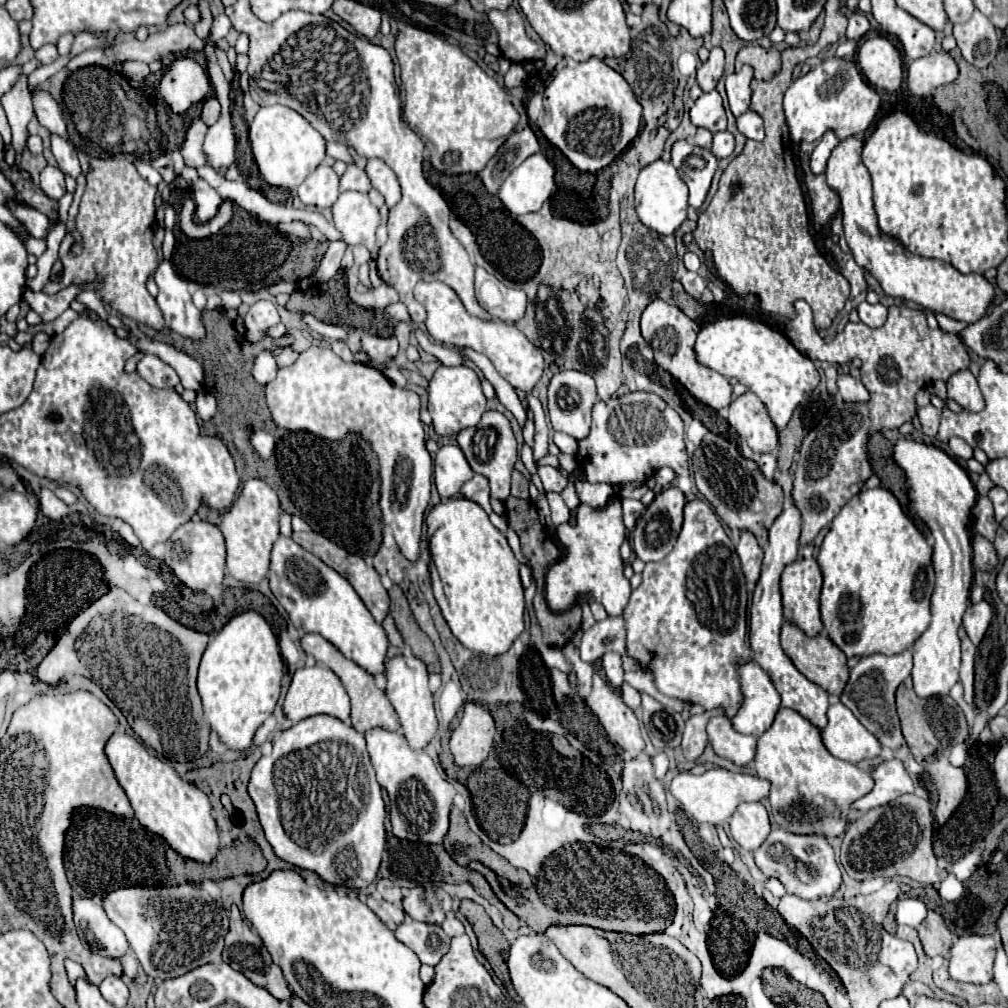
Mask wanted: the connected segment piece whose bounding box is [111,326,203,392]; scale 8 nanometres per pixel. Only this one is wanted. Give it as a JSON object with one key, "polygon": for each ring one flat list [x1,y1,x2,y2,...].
{"polygon":[[111,326,111,330,113,330,119,338,129,340,139,352,155,354,155,356,159,356,163,362,167,362,171,368,175,368,175,372,177,372,179,378,181,378,183,388,189,388,189,390,195,390,195,392,199,392,199,390,203,388,203,368,201,368,201,362,195,360,193,356,189,356,189,354,185,354,185,352,179,352,179,350,175,350,173,346,169,346,169,344,153,342,153,340,145,338,143,334,129,336,121,326]]}

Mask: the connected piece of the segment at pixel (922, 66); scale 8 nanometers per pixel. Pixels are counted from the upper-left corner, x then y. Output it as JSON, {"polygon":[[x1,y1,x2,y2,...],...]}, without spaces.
{"polygon":[[937,52,923,56,909,64,907,80,913,96,929,96,937,86,955,82,959,70,949,52]]}

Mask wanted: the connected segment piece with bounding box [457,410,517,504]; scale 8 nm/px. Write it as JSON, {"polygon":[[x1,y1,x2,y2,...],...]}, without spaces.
{"polygon":[[489,410,483,414,479,426,475,428,467,428,461,430,457,434,457,444,463,450,471,470,475,474,481,474,489,480,489,488,491,488,491,496,497,498,501,504,505,504,505,500,509,498,509,490,511,490,511,472,513,472,513,464,517,460,517,442,513,436,513,430,509,426,509,420,495,410]]}

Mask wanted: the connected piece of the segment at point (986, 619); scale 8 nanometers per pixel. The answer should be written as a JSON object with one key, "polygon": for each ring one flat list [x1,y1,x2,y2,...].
{"polygon":[[985,600,977,602,977,604,969,604,969,608,965,610,965,616,963,616,963,628,973,644,981,642,981,638,985,636,985,632,989,628,991,618,993,618,993,610]]}

